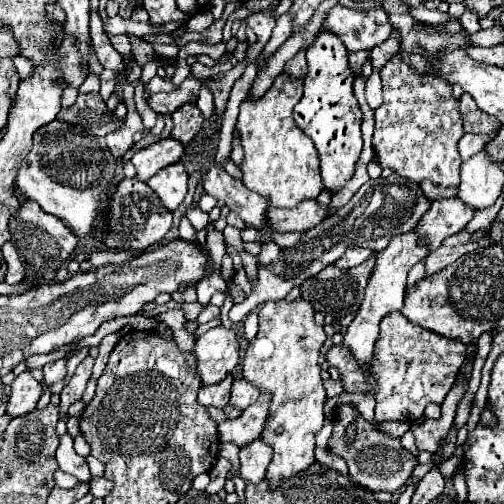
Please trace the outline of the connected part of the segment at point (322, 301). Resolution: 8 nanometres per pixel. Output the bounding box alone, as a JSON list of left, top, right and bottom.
[301,252,375,316]

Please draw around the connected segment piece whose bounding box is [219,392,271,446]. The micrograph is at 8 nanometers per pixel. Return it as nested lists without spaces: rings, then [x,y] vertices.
[[[261,392],[261,398],[257,398],[253,402],[253,406],[243,410],[243,414],[239,418],[221,422],[219,424],[219,440],[233,442],[237,446],[247,446],[249,442],[257,440],[265,426],[267,414],[269,414],[269,402],[271,402],[271,394]]]

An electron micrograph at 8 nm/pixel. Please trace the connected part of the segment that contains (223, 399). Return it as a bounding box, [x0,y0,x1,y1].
[197,376,233,408]

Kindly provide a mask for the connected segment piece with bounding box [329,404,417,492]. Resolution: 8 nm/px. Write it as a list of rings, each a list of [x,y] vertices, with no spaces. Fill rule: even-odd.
[[[353,404],[337,406],[333,414],[333,422],[335,422],[335,428],[329,440],[329,450],[347,462],[349,476],[357,484],[365,486],[371,492],[395,492],[407,484],[413,468],[417,466],[417,460],[409,450],[405,450],[399,444],[399,438],[383,434],[375,424],[367,422]],[[351,422],[355,422],[355,442],[347,442],[347,434],[345,434]]]

